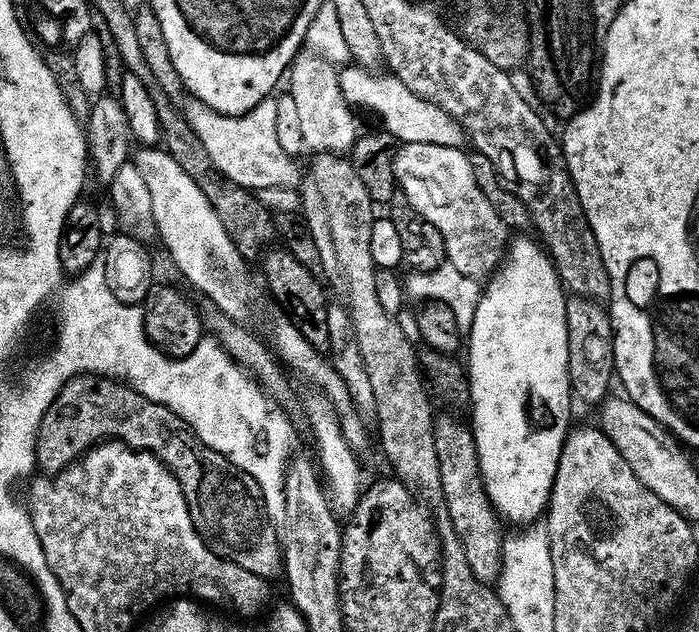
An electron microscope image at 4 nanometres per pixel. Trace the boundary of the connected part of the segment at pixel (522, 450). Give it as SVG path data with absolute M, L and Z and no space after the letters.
M524 234L517 235L520 236L511 241L506 249L506 255L499 268L492 273L490 279L483 285L482 291L480 293L480 301L478 306L474 310L474 322L467 329L466 332L466 352L468 348L468 360L466 359L466 371L468 373L468 385L470 386L470 394L472 395L472 402L470 405L470 413L472 412L472 422L470 421L470 429L472 432L472 437L476 443L476 449L478 450L478 462L480 463L480 473L484 479L484 489L486 494L490 498L492 507L495 508L497 517L501 521L516 524L512 526L531 526L541 519L545 515L546 509L552 499L552 483L556 477L556 471L558 470L558 462L560 461L560 451L564 445L564 439L568 437L570 431L570 423L568 424L568 419L572 416L572 404L574 405L574 397L572 395L572 379L568 376L568 327L566 326L566 289L560 282L560 275L557 274L556 268L552 264L552 257L548 255L547 251L535 239L527 240Z

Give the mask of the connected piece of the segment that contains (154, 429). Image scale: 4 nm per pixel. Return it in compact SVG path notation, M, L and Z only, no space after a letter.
M76 376L66 386L62 386L62 390L56 395L46 414L40 419L40 429L36 431L34 453L36 452L36 460L40 463L39 471L44 474L58 473L77 463L84 453L97 444L110 440L118 440L121 444L141 452L150 452L167 466L184 491L198 534L208 543L212 551L217 552L224 560L242 566L242 570L250 570L250 574L263 578L281 575L282 550L278 541L278 532L277 529L276 532L272 529L273 521L264 507L264 497L260 495L258 482L214 451L200 450L200 453L196 453L192 449L193 433L179 416L174 415L166 406L147 400L145 396L120 383L119 380L102 376Z

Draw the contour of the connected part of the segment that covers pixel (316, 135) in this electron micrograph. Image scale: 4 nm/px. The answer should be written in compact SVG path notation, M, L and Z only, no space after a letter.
M304 50L297 53L295 59L289 65L289 78L290 88L288 88L288 94L294 98L294 102L297 104L297 115L300 119L305 149L312 154L351 153L353 144L358 137L358 131L356 131L356 122L352 118L352 115L354 115L353 109L341 93L339 71L327 60L321 59L315 53Z

